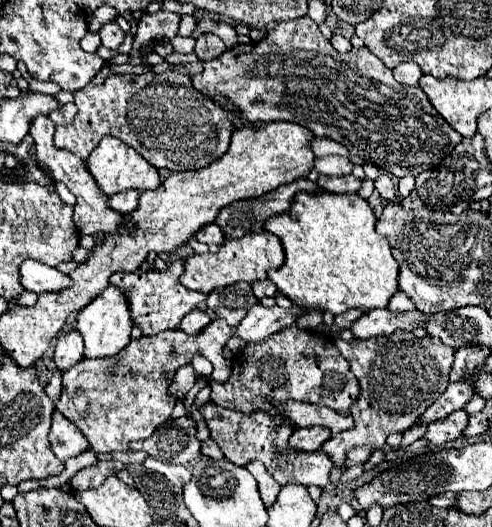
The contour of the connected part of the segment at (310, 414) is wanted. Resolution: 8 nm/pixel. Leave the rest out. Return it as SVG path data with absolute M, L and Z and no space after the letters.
M288 399L286 403L280 403L280 411L288 415L296 427L310 427L310 425L324 425L332 429L332 435L346 431L354 425L350 415L340 415L332 411L330 407L324 405L314 405L314 403L304 403L304 401L292 401Z

